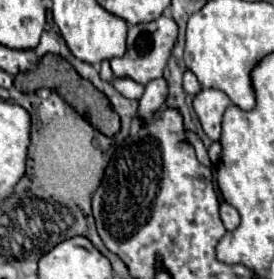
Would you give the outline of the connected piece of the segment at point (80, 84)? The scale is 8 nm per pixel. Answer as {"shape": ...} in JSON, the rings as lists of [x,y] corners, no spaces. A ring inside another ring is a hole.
{"shape":[[[47,53],[47,55],[41,59],[41,63],[39,63],[33,71],[29,71],[29,73],[17,77],[17,83],[19,83],[21,87],[25,85],[27,91],[37,91],[37,89],[41,89],[41,87],[49,87],[49,89],[57,91],[57,93],[65,99],[65,103],[69,103],[79,115],[83,115],[83,117],[85,117],[95,129],[99,129],[103,135],[113,137],[115,133],[119,133],[119,127],[115,127],[115,123],[119,123],[119,115],[113,111],[109,99],[107,99],[101,91],[97,91],[87,79],[79,77],[77,71],[71,67],[71,63],[65,61],[65,59],[59,57],[59,55]]]}

